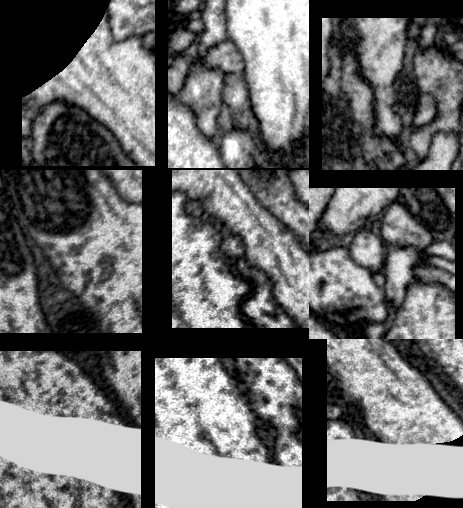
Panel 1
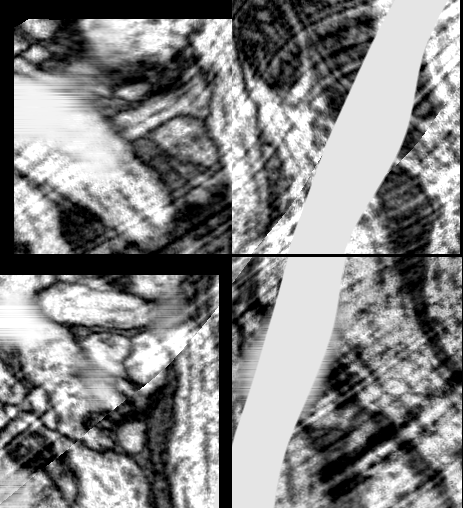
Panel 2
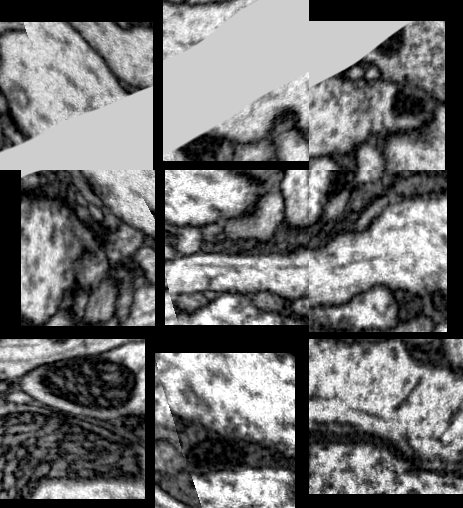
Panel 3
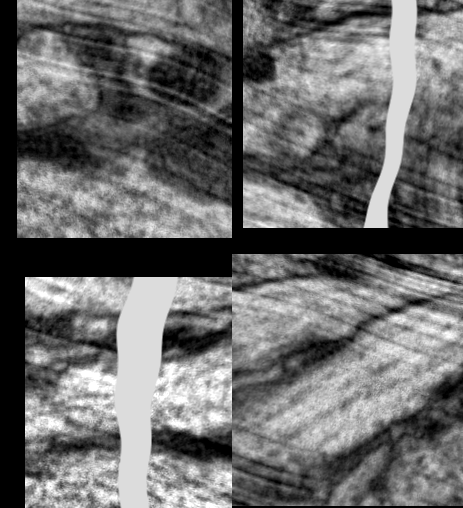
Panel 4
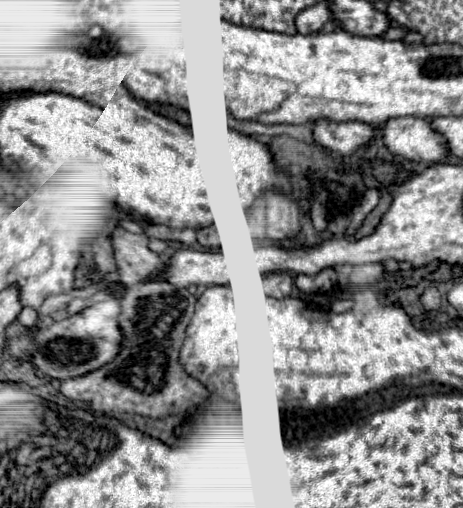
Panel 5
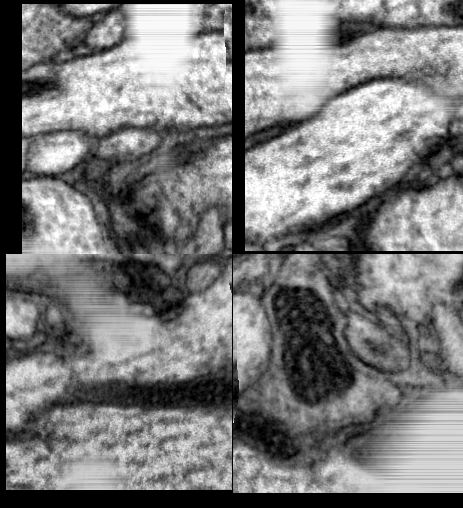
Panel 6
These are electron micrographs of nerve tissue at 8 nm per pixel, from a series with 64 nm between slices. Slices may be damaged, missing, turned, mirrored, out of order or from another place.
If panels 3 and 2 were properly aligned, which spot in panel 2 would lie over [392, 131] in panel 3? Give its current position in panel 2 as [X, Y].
[81, 469]

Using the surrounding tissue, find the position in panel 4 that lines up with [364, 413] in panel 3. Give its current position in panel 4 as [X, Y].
[103, 421]

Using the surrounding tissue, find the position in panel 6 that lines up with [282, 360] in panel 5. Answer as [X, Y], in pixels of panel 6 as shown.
[208, 339]

